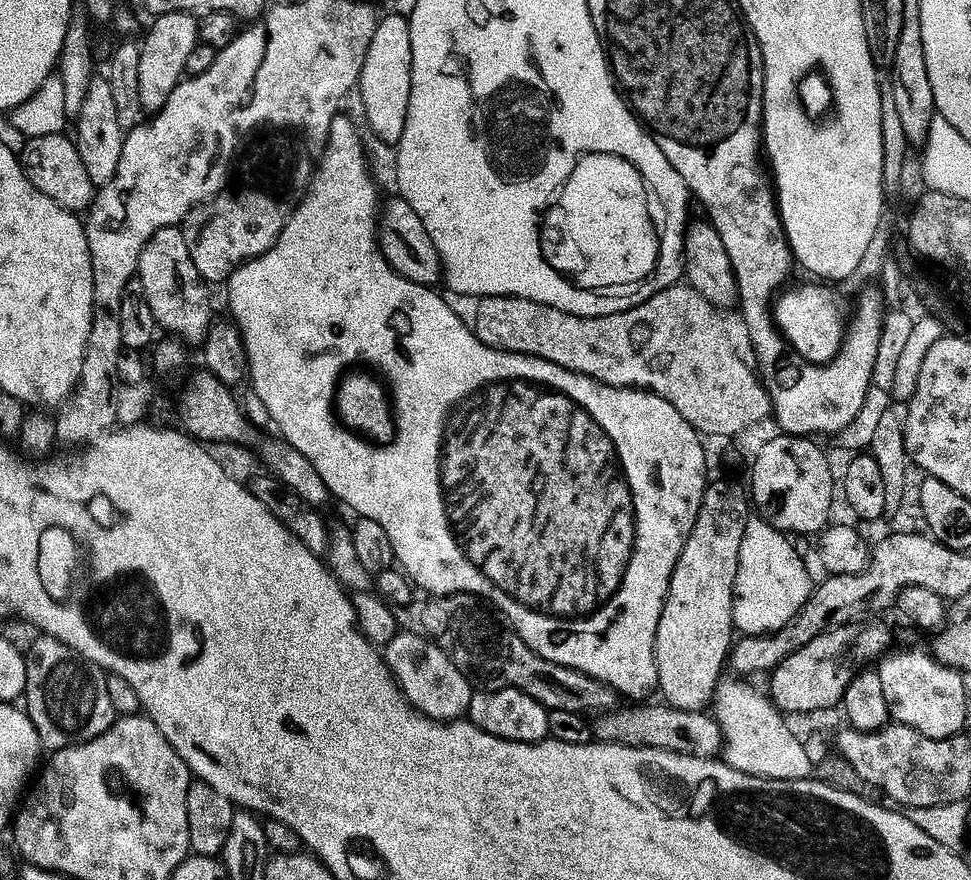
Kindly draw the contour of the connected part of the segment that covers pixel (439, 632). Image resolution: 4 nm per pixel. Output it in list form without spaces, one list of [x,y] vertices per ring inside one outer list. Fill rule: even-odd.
[[[461,594],[424,599],[428,600],[420,598],[408,607],[397,607],[397,625],[405,633],[432,641],[466,679],[486,686],[487,691],[517,688],[522,694],[530,694],[530,698],[537,700],[542,707],[554,711],[603,714],[617,707],[618,693],[613,688],[578,670],[558,666],[530,650],[523,638],[511,627],[503,628],[499,624],[501,621],[495,615],[492,617],[477,597]]]

